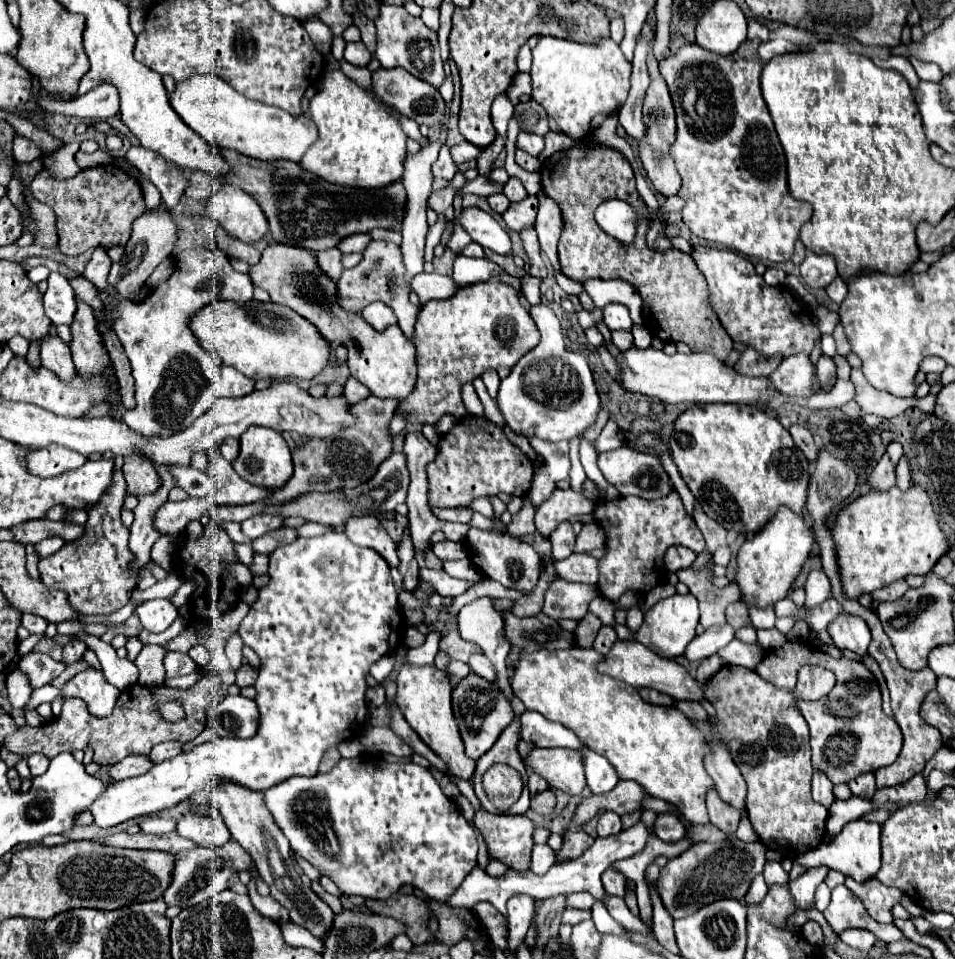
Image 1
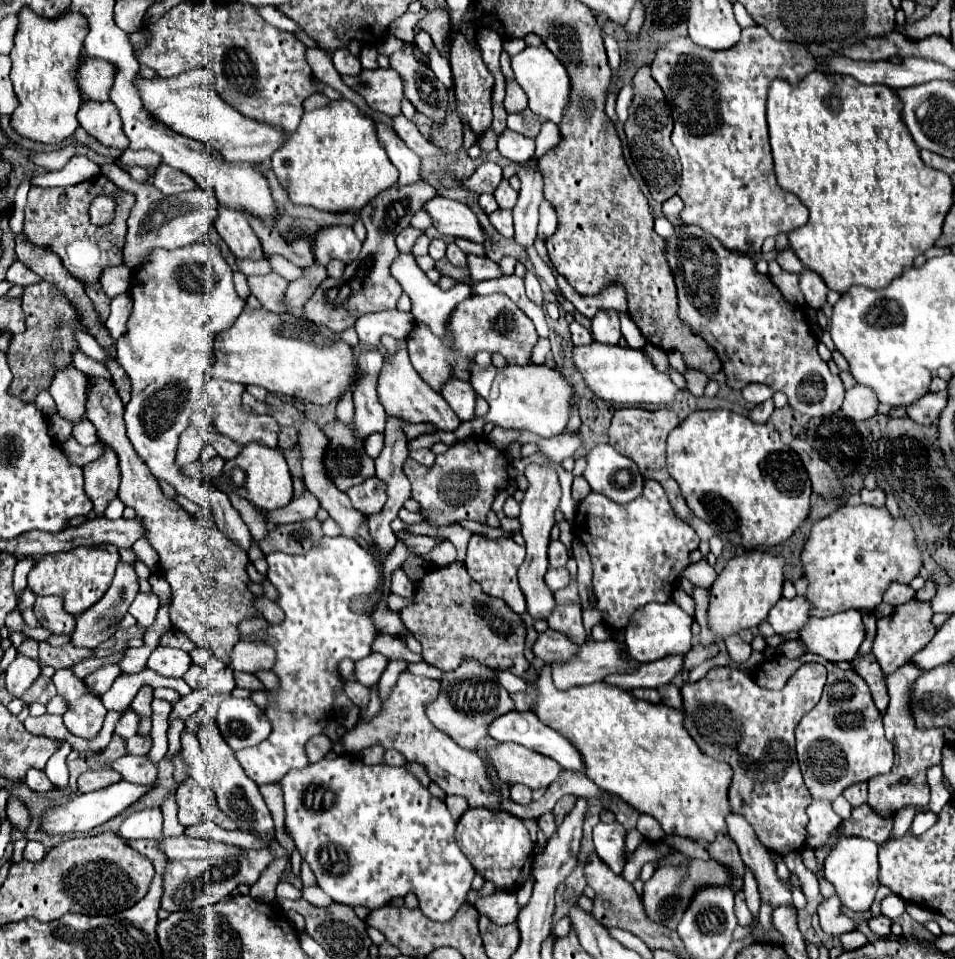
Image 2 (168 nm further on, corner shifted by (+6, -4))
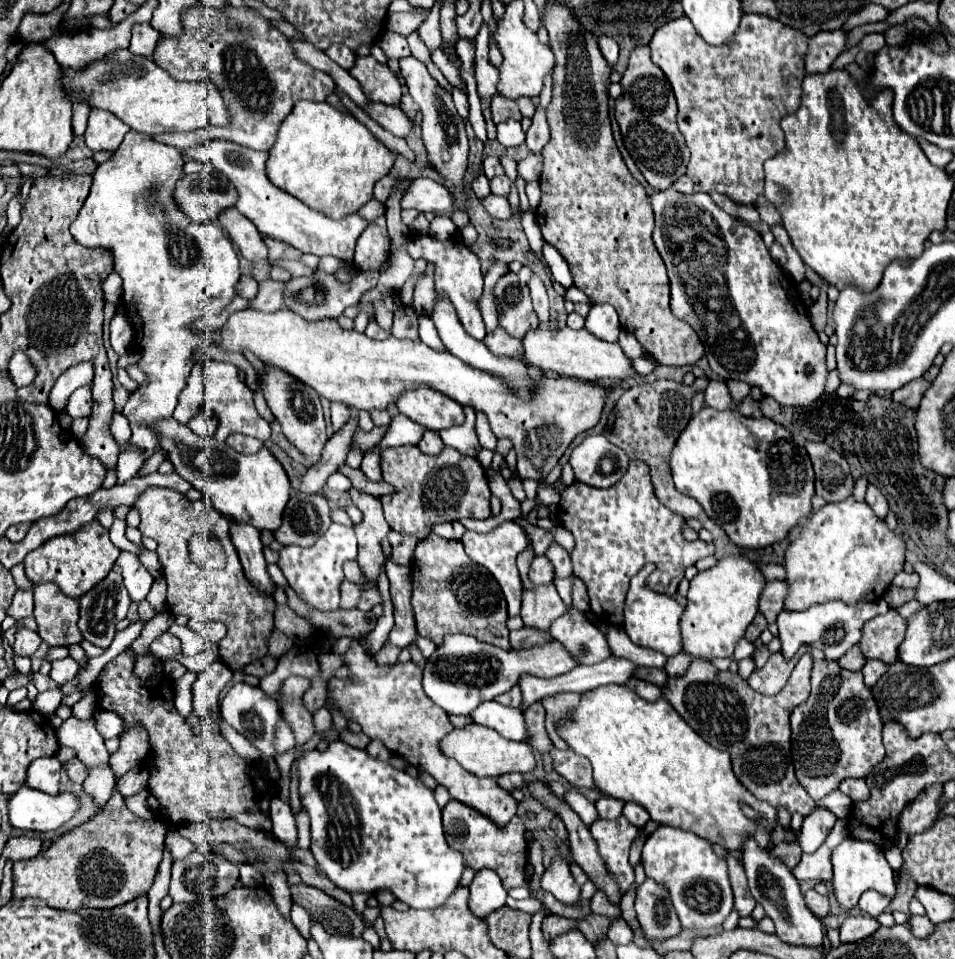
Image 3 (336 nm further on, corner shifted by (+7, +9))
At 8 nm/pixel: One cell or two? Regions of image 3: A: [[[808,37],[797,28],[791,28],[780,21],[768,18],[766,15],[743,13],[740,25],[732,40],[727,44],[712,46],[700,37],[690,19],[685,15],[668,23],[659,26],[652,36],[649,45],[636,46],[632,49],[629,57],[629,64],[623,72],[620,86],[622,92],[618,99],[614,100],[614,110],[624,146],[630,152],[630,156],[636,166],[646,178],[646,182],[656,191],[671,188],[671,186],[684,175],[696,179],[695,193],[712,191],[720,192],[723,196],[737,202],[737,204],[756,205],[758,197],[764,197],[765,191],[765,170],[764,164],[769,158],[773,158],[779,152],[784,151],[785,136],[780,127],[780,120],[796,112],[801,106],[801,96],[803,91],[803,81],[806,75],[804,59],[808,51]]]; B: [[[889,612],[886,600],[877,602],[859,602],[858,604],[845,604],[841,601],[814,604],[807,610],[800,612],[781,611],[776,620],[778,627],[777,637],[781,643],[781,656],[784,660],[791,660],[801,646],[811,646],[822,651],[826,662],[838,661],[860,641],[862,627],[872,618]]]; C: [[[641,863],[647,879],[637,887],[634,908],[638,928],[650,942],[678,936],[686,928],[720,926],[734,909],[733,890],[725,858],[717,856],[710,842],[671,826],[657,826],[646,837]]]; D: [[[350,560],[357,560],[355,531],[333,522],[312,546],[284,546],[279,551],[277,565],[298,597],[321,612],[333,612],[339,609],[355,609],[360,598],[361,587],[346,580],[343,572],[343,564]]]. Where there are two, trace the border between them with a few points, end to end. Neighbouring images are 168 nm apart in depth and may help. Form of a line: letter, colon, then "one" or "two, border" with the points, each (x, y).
A: two, border (649, 45), (650, 58), (668, 80), (676, 100), (676, 125), (690, 152), (685, 174)
B: one
C: two, border (647, 879), (653, 879), (667, 892), (671, 899), (672, 907), (683, 928)
D: two, border (344, 578), (339, 587), (340, 608)

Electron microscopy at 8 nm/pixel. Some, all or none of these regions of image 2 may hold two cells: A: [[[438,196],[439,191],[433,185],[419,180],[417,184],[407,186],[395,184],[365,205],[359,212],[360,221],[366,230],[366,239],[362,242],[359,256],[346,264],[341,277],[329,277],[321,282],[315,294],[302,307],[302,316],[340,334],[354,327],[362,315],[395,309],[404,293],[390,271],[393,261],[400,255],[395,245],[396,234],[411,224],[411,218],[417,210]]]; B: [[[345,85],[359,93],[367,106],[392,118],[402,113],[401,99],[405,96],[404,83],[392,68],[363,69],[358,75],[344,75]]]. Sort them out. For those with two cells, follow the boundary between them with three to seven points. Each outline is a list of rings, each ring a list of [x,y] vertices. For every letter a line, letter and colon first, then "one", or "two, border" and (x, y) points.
A: one
B: one

